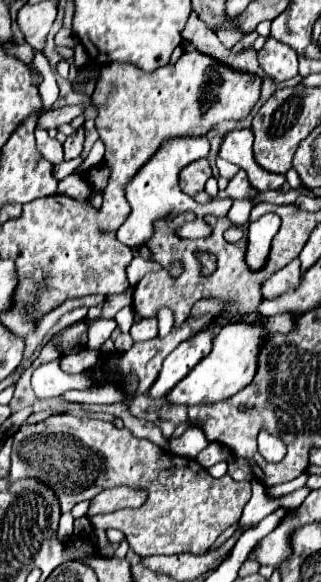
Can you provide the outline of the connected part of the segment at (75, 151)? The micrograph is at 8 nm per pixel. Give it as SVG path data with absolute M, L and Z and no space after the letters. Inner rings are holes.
M79 130L75 136L69 136L63 144L63 150L65 150L65 160L73 160L77 158L81 152L83 152L83 132Z

